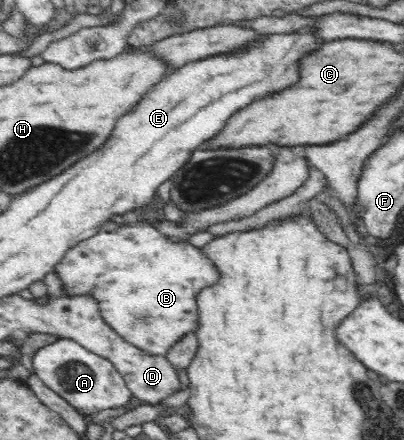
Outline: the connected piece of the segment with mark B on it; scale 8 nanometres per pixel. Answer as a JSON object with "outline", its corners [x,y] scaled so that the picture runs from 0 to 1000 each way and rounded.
{"outline":[[[312,493],[312,509],[265,500],[245,527],[176,564],[131,618],[149,634],[161,675],[230,673],[245,686],[245,707],[267,741],[337,791],[371,807],[416,809],[416,800],[450,773],[450,764],[483,759],[485,709],[475,709],[475,664],[525,645],[535,618],[515,591],[495,591],[485,559],[460,548],[428,550],[391,520],[371,518],[361,505]]]}

